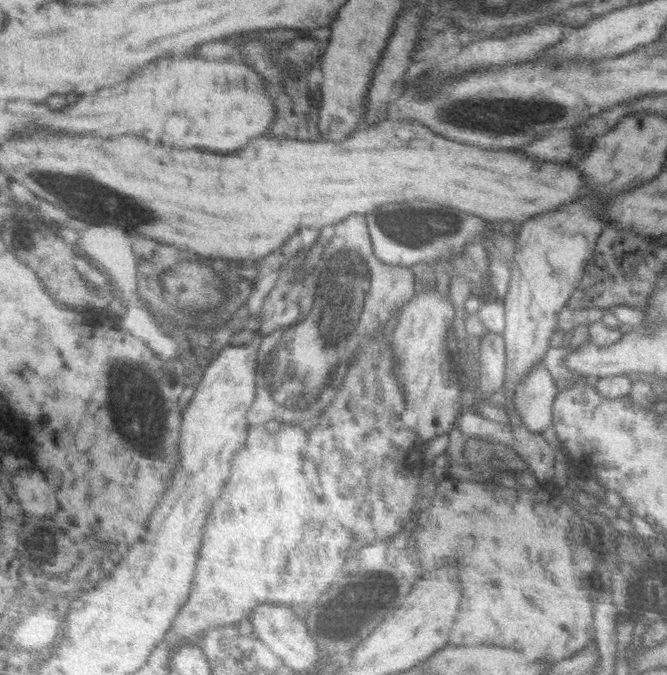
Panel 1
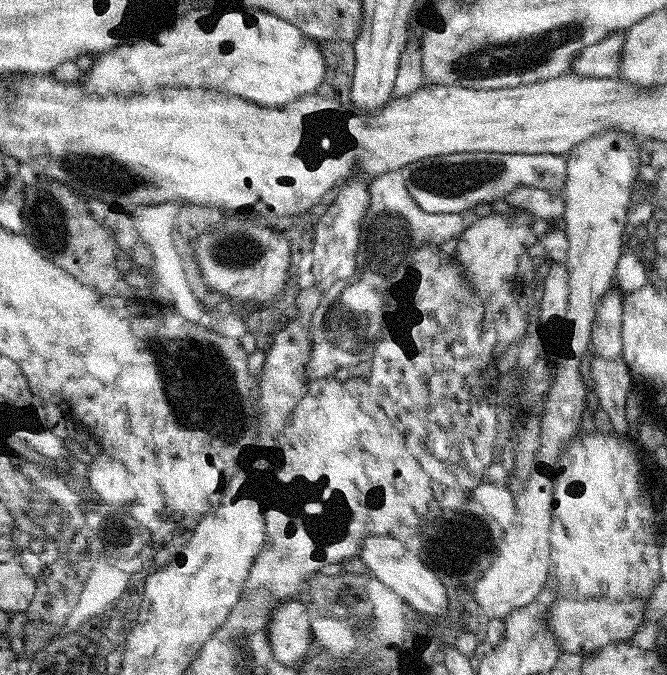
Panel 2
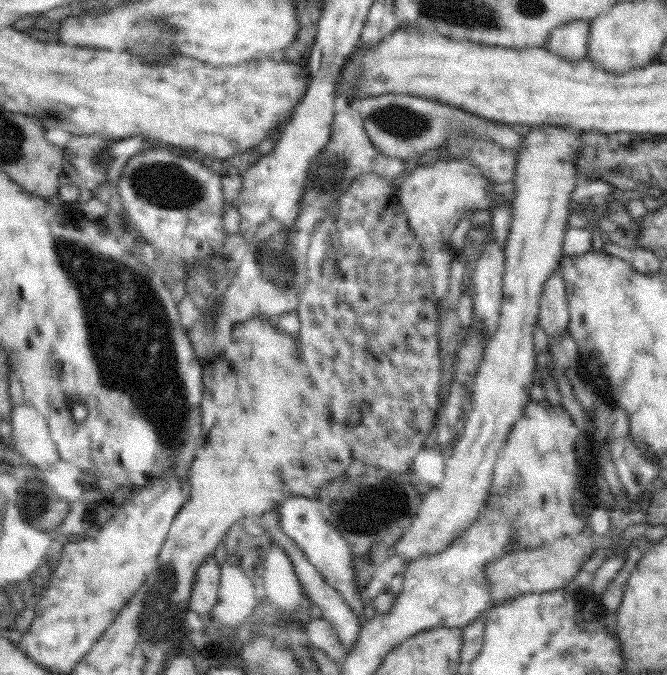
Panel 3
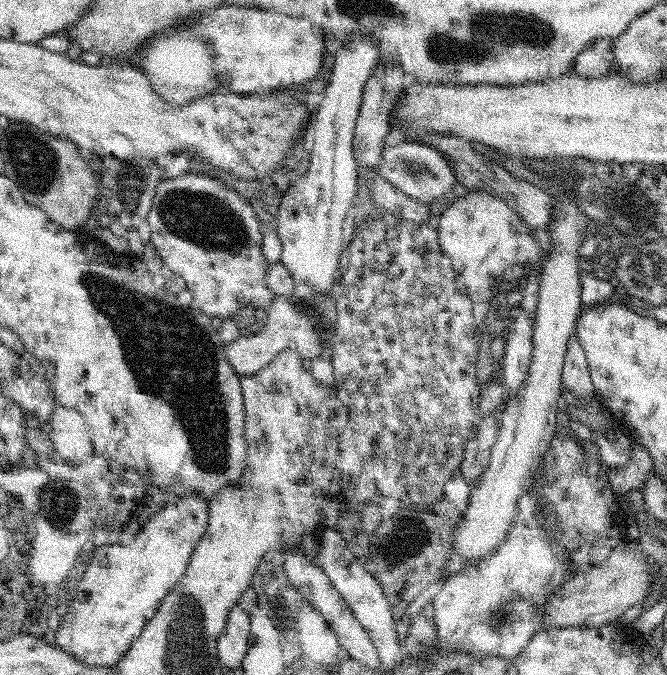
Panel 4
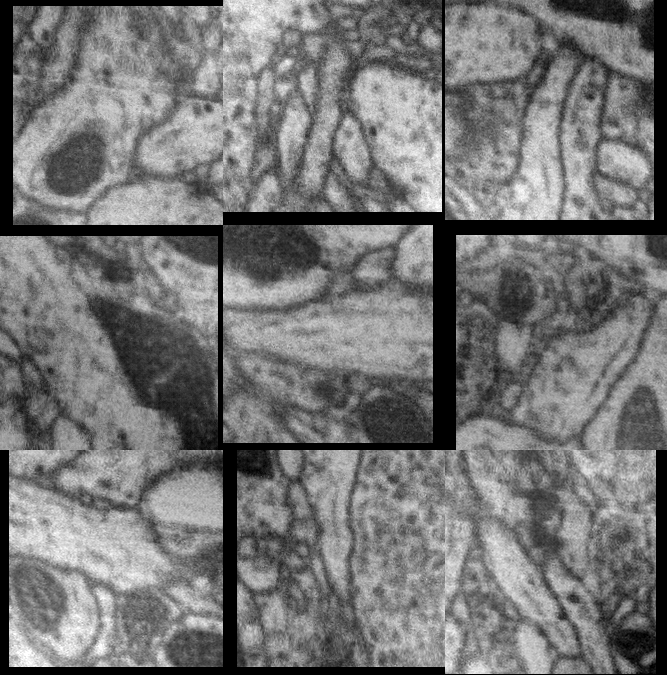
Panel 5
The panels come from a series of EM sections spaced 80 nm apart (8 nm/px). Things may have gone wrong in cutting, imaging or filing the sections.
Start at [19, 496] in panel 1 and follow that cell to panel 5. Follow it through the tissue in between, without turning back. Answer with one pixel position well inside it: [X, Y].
[71, 449]

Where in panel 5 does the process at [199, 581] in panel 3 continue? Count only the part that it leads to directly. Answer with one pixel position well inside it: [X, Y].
[446, 654]

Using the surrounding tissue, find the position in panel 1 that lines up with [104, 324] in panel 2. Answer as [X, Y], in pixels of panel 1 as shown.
[56, 324]

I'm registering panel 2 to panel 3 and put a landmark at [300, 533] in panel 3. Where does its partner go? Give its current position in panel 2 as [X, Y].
[405, 577]

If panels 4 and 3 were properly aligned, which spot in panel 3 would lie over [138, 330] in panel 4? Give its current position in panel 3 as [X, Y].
[103, 304]

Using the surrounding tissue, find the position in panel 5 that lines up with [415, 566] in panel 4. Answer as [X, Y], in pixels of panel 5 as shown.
[625, 565]

